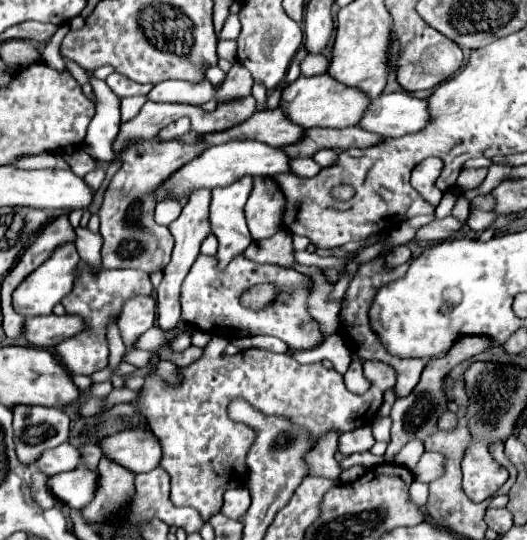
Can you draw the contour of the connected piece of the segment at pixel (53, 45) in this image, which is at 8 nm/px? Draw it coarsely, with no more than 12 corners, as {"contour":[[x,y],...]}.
{"contour":[[61,24],[41,55],[53,69],[65,70],[59,54],[63,37],[70,27]]}

